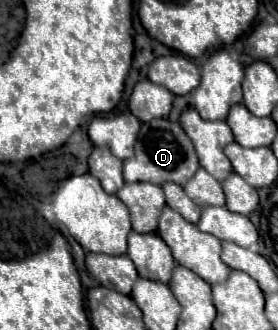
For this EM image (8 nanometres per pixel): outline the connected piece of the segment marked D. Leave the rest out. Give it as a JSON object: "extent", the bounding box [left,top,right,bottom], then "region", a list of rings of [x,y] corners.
{"extent":[122,118,200,186],"region":[[[164,118],[142,124],[138,140],[134,144],[134,158],[124,160],[122,166],[124,166],[122,170],[124,182],[150,182],[156,186],[162,186],[166,182],[184,186],[194,176],[194,172],[200,168],[194,148],[186,132],[182,130],[182,126],[178,122],[170,122]]]}

